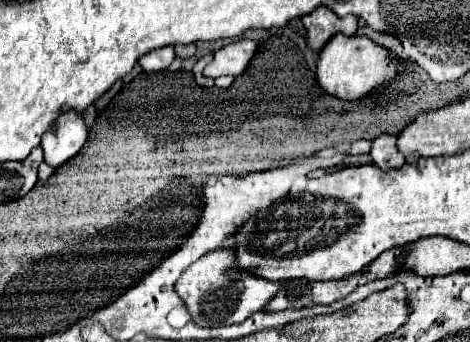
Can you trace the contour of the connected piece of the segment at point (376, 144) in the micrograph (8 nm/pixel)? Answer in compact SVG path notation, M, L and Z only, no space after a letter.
M386 133L372 141L370 157L372 157L372 161L374 161L376 165L380 165L382 169L402 167L402 165L406 163L406 157L398 151L396 137L394 137L394 135L386 135Z

